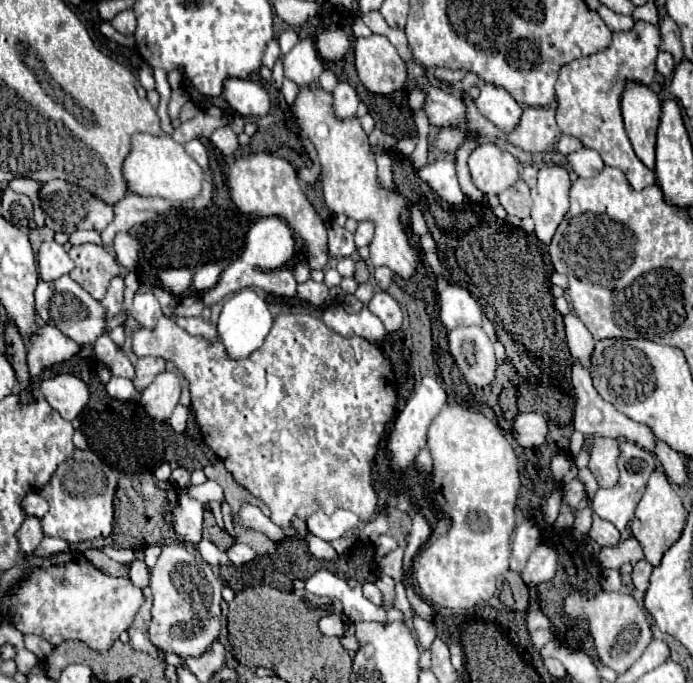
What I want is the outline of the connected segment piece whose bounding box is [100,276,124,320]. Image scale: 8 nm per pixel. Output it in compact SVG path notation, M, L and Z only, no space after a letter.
M118 276L118 278L114 278L114 280L110 282L108 292L106 292L104 300L100 302L100 304L106 308L106 318L108 318L108 320L114 318L114 316L120 312L122 300L124 300L124 280Z

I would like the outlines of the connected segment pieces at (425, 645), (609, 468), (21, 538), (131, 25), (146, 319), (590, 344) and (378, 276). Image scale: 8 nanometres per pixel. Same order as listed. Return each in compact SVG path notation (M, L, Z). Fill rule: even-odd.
M414 616L414 632L416 632L416 638L418 638L420 648L422 648L422 650L430 650L432 640L436 638L436 632L434 632L434 624L432 624L432 620L426 620L426 618L420 618L420 616Z
M590 436L586 440L592 444L588 468L596 476L598 486L600 488L612 488L612 486L616 486L616 482L618 482L616 460L620 456L618 440L614 440L614 438L602 438L602 436Z
M26 518L24 524L20 526L20 530L16 532L16 538L18 538L18 544L20 544L20 550L24 554L30 554L34 552L34 548L42 542L44 534L42 534L42 524L38 518Z
M122 10L120 14L116 14L110 24L122 32L122 34L134 34L134 28L136 28L136 16L132 10Z
M144 292L144 294L134 296L134 316L146 328L152 328L156 324L156 320L162 316L162 310L160 310L160 302L154 298L154 294Z
M576 314L564 316L564 324L566 324L566 342L568 342L572 358L576 362L580 362L584 368L588 368L590 356L596 346L594 336L588 332L588 328L580 322L580 318Z
M382 266L382 268L376 268L376 272L374 272L374 280L376 280L376 286L380 288L380 290L388 290L390 288L390 282L392 282L392 270L390 268L386 268L386 266Z

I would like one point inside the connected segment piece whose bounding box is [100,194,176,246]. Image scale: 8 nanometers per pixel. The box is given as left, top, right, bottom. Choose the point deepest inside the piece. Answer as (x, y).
(133, 206)

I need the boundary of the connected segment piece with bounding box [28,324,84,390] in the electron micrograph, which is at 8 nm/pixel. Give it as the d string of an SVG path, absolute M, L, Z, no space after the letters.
M50 324L40 326L36 332L32 332L28 338L28 368L32 376L32 390L44 366L50 366L54 362L66 362L82 348L82 344L76 344L72 338L64 336L58 328Z

